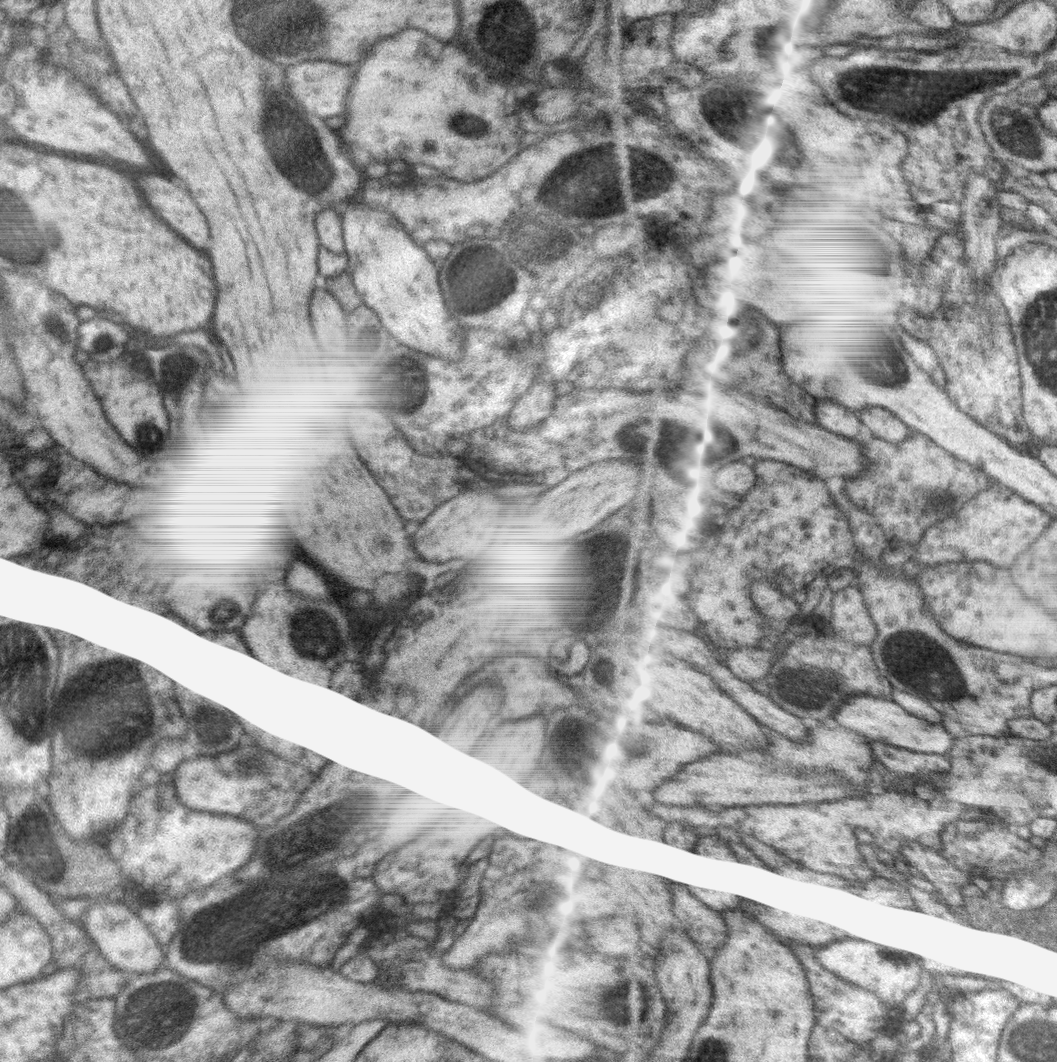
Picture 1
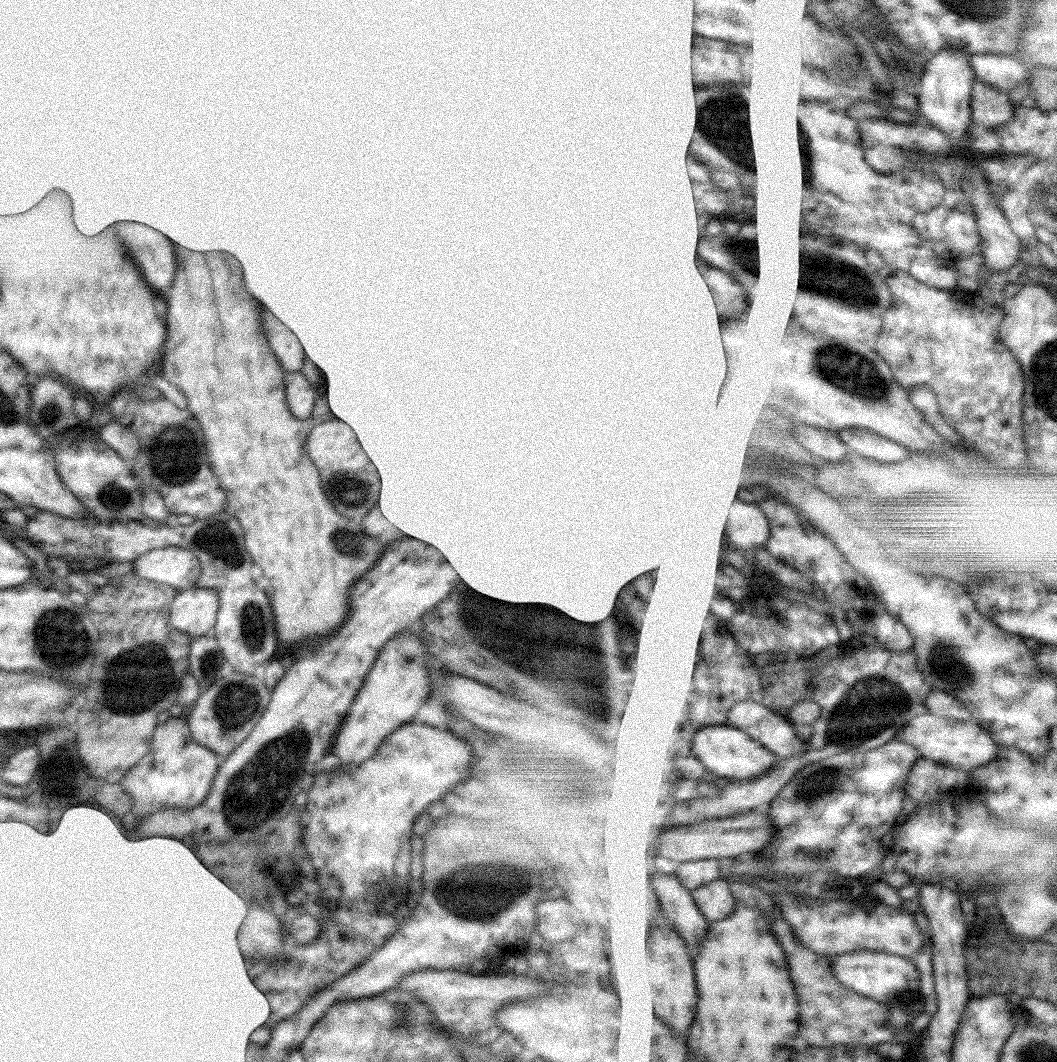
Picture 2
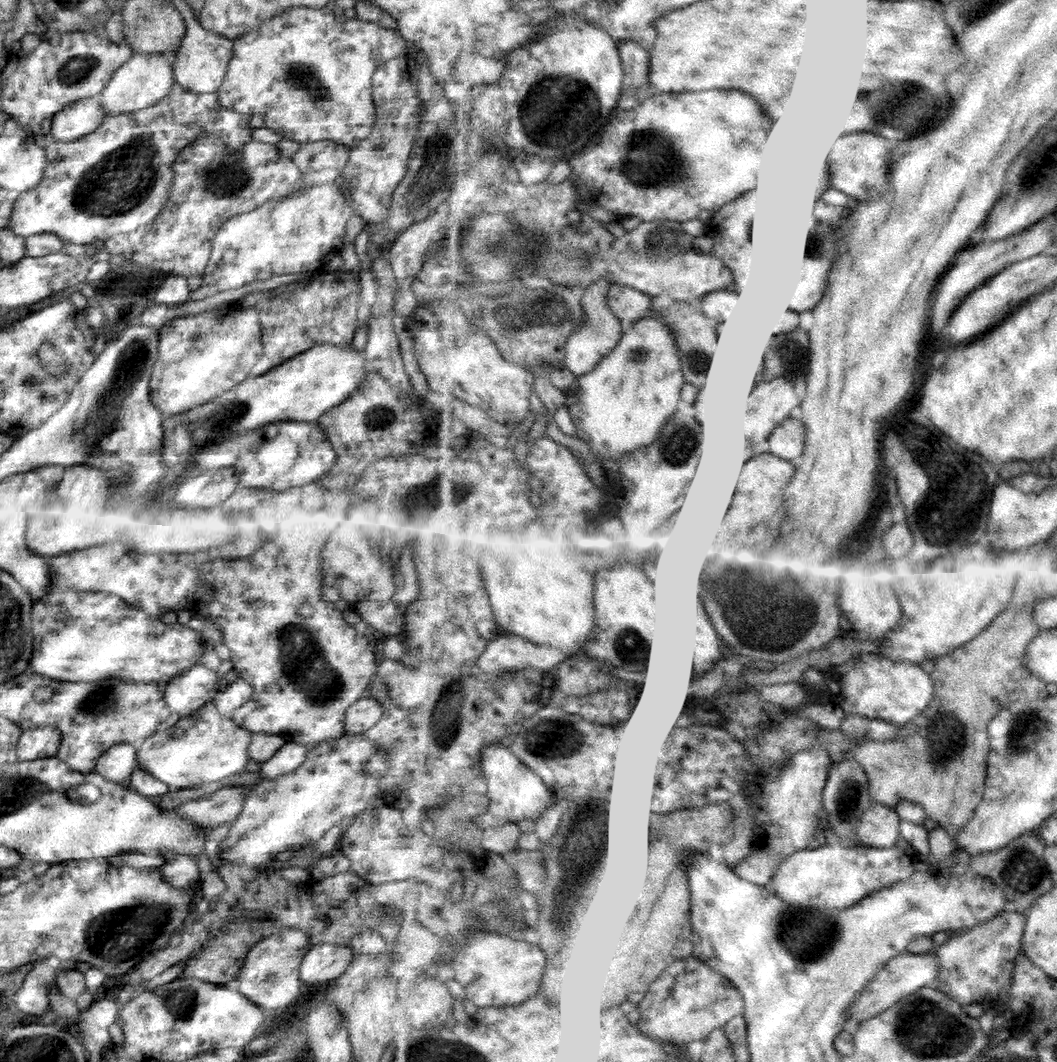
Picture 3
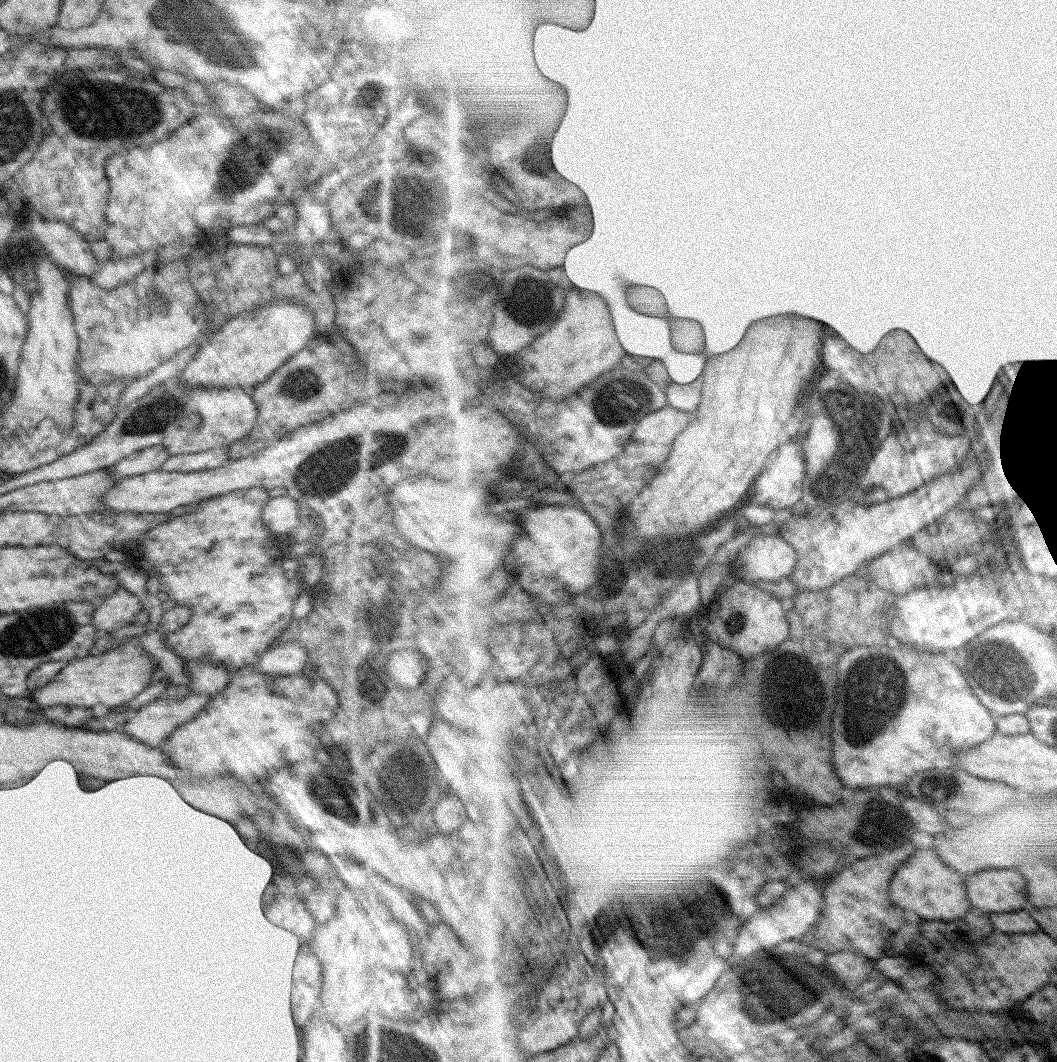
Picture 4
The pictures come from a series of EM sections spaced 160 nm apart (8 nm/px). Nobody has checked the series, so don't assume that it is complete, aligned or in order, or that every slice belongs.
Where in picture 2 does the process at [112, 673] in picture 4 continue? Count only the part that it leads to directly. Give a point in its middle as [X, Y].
[966, 745]

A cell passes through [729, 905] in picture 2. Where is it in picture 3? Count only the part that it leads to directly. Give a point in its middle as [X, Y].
[320, 965]

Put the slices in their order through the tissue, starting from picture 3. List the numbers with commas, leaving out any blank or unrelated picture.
3, 4, 1, 2

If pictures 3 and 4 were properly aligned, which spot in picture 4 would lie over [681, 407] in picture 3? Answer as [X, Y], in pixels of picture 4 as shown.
[624, 374]

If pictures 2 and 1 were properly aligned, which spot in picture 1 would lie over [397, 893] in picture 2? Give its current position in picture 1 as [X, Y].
[454, 911]

